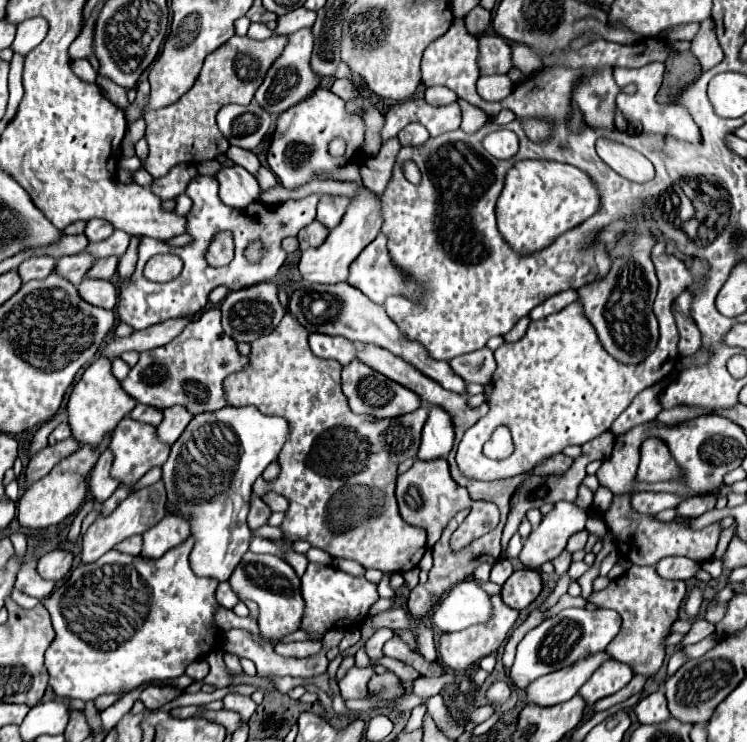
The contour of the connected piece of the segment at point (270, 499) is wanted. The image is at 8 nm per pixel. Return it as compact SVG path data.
M267 493L263 497L263 501L273 509L273 511L285 511L289 507L289 501L283 497L283 495L277 495L277 493Z

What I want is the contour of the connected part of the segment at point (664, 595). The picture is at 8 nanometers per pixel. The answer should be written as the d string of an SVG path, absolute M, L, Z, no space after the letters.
M633 565L629 569L629 575L621 575L619 579L611 581L603 591L591 593L591 597L587 599L589 603L597 607L613 609L622 618L619 635L605 649L607 655L611 655L611 659L615 661L629 665L637 675L653 677L663 665L663 657L665 657L663 639L667 637L671 623L677 619L685 593L687 593L685 581L663 579L655 571L655 567L639 567L639 565Z

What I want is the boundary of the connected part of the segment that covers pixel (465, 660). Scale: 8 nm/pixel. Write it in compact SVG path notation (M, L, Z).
M493 595L491 603L493 603L493 619L489 619L489 623L479 623L479 625L473 625L469 629L455 631L455 633L443 633L439 637L439 659L441 659L443 667L447 667L455 673L463 673L467 667L473 667L481 657L487 657L499 649L499 645L507 637L509 629L515 625L519 611L507 607L499 595Z

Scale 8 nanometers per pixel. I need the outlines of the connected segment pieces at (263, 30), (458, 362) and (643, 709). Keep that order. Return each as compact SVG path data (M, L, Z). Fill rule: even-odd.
M251 23L247 35L249 35L251 39L267 39L267 37L273 35L273 31L269 31L267 25L263 25L263 23Z
M483 347L475 353L454 357L449 361L452 370L468 383L481 383L487 385L495 371L495 357L493 351Z
M655 691L643 701L639 701L639 705L635 707L635 713L637 713L637 719L645 725L657 725L657 723L665 723L665 719L671 719L663 691Z

